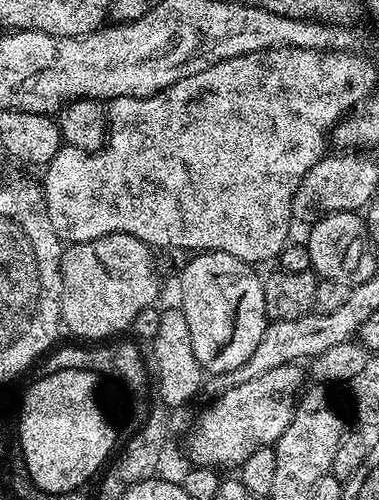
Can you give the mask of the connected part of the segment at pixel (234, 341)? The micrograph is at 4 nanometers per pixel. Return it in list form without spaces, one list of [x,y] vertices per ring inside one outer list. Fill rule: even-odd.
[[[210,250],[196,252],[184,266],[180,274],[180,286],[184,291],[180,294],[179,305],[186,316],[186,324],[190,324],[190,344],[194,344],[194,356],[198,356],[198,364],[209,375],[234,372],[254,356],[254,348],[258,348],[258,340],[262,340],[264,329],[268,327],[269,317],[264,312],[264,284],[261,275],[256,275],[249,263],[238,260],[226,252]]]

